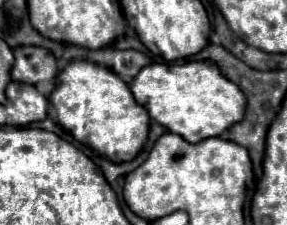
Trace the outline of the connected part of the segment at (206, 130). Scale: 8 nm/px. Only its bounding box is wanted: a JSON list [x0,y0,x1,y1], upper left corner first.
[130,62,246,142]

